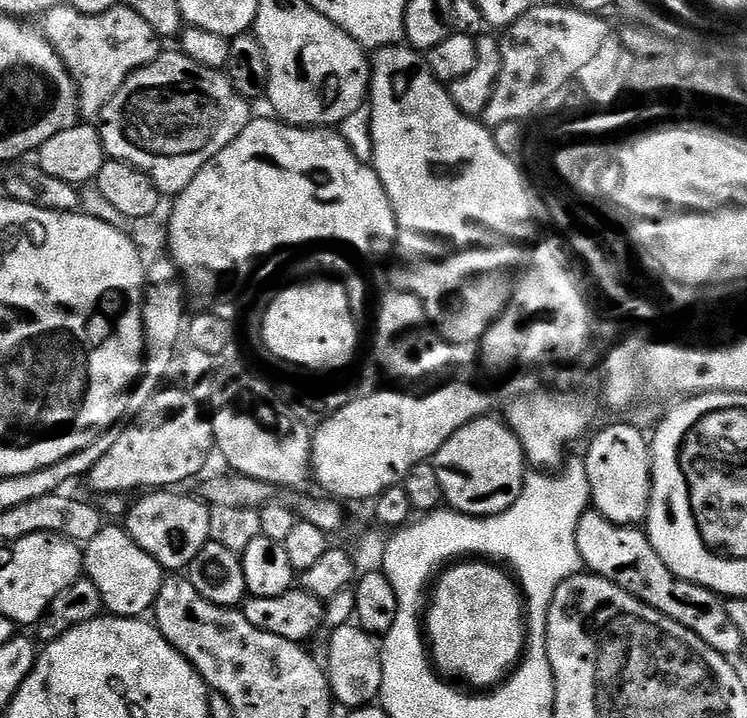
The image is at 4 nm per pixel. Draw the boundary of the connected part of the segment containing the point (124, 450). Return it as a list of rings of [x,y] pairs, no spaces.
[[[165,387],[163,390],[157,392],[154,398],[150,398],[150,406],[146,406],[146,410],[142,410],[142,414],[138,419],[134,422],[134,426],[130,426],[130,430],[126,435],[121,438],[121,440],[115,444],[114,447],[110,449],[109,452],[105,456],[98,461],[98,466],[94,466],[94,470],[89,472],[86,480],[87,483],[92,483],[92,488],[96,492],[100,492],[99,495],[101,497],[105,496],[114,496],[117,494],[129,494],[128,492],[136,492],[139,493],[141,490],[168,490],[173,486],[184,486],[180,484],[184,484],[187,480],[192,480],[196,475],[199,474],[200,471],[203,470],[204,467],[208,464],[208,455],[214,452],[214,441],[213,441],[213,429],[211,419],[206,415],[204,416],[204,412],[200,409],[200,404],[195,400],[194,397],[191,396],[188,392],[183,392],[180,388],[168,388]]]

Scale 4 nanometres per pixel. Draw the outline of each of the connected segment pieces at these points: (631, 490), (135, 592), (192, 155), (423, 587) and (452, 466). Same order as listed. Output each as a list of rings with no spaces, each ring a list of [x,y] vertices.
[[[629,422],[612,424],[609,428],[598,432],[591,437],[593,440],[592,445],[588,448],[588,453],[583,453],[582,456],[592,491],[591,507],[618,526],[643,525],[648,518],[650,498],[652,497],[652,450],[649,437],[647,435],[644,437],[645,433]]]
[[[104,527],[98,538],[87,541],[83,554],[87,579],[98,586],[98,594],[102,594],[104,607],[111,615],[140,618],[153,611],[166,579],[165,569],[160,567],[157,560],[150,558],[150,554],[146,554],[138,542],[129,538],[123,527]]]
[[[164,50],[154,62],[126,78],[118,94],[114,94],[114,98],[110,98],[110,102],[101,110],[98,127],[105,153],[111,159],[133,164],[155,182],[161,194],[175,198],[182,190],[186,190],[186,186],[190,186],[190,182],[194,182],[198,170],[202,170],[210,158],[226,150],[226,146],[230,146],[230,142],[234,142],[234,138],[246,130],[254,118],[254,112],[248,108],[251,108],[249,101],[240,96],[238,90],[234,90],[221,69],[202,66],[185,52]]]
[[[468,548],[468,552],[452,552],[452,556],[436,560],[436,564],[428,568],[424,584],[420,584],[420,596],[416,599],[416,637],[424,644],[426,666],[434,673],[435,680],[456,686],[461,698],[473,694],[478,694],[478,698],[488,696],[525,655],[526,608],[517,577],[509,569],[508,556],[472,552],[472,548]]]
[[[481,418],[462,426],[434,457],[438,479],[442,482],[444,504],[464,516],[502,514],[518,502],[524,489],[526,461],[522,442],[503,419],[492,419]]]

